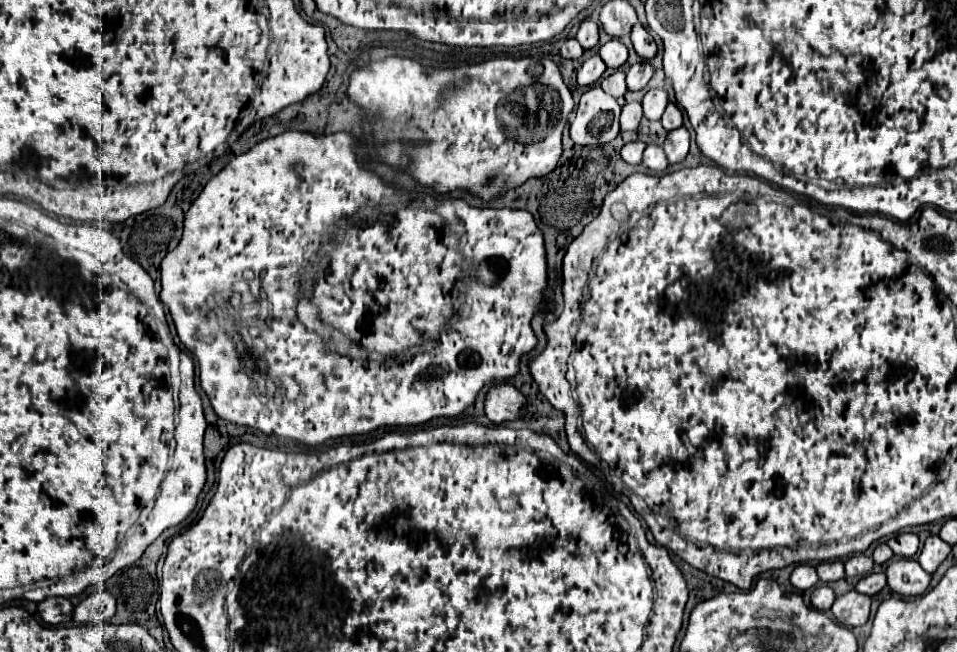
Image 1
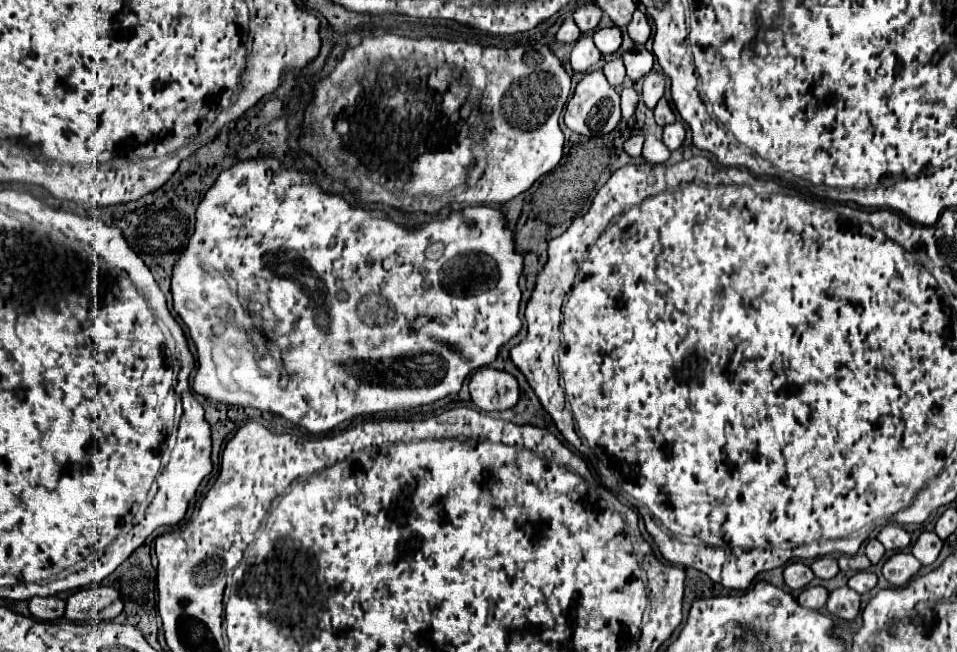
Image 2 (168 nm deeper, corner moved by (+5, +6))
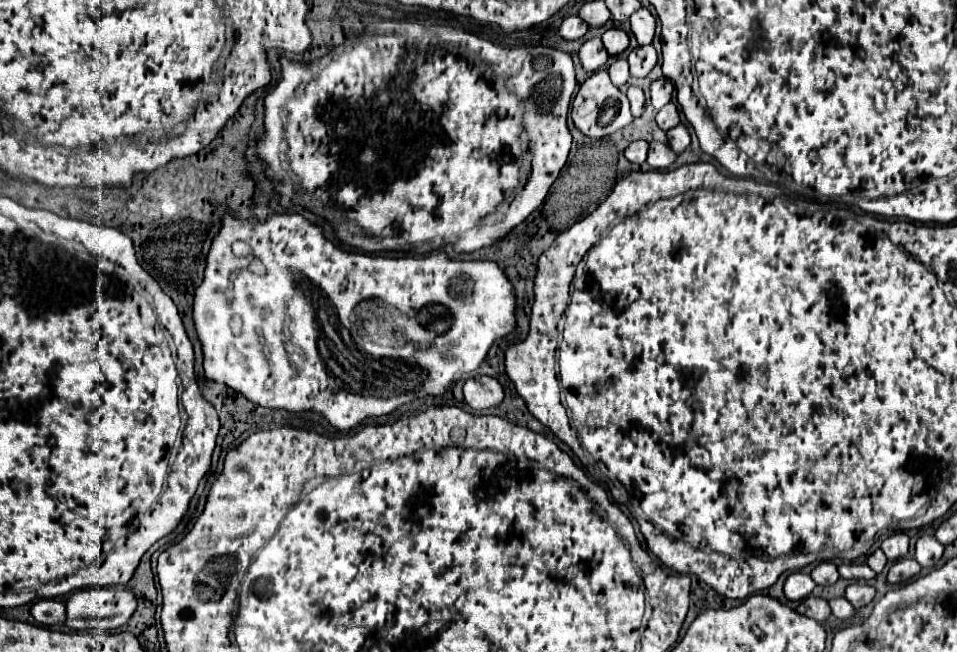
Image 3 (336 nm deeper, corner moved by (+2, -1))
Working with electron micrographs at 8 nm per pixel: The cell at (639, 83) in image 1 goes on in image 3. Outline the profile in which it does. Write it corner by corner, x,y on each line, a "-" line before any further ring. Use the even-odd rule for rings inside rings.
637,46
635,50
629,52
629,70
633,78
645,78
657,64
657,52
655,48
649,46

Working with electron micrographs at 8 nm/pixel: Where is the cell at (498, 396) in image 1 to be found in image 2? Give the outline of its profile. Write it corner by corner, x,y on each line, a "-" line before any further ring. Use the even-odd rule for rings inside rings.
490,367
470,377
470,399
480,411
504,411
518,403
518,383
510,373

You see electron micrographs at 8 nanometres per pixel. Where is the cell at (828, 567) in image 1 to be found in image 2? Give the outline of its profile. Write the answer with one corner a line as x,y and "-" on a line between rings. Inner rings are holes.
818,557
818,559
812,561
810,569
820,579
832,579
838,573
838,563
836,563
834,557

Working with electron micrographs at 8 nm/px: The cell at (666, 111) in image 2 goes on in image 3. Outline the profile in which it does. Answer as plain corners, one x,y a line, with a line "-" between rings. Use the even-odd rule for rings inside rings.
669,102
667,106
661,108
661,112
657,114
657,124
665,132
671,130
671,128
675,128
679,124
679,112
677,112
677,106
673,102

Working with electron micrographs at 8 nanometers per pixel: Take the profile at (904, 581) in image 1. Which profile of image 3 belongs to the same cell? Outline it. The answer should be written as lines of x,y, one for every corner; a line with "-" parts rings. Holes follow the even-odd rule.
903,558
903,560
897,560
897,562
889,568
887,582
889,582
889,584
901,584
901,582
907,582
907,580
915,578
919,572
921,572
921,566
917,564
917,560

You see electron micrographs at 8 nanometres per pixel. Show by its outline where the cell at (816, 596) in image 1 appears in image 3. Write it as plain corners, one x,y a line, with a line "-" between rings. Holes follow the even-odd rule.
813,596
805,598
805,600
797,606
797,612
803,614
803,616
807,616
807,618
813,618
813,620
817,620
817,622
827,620
827,616
831,614
827,600
823,600
823,598
813,598

